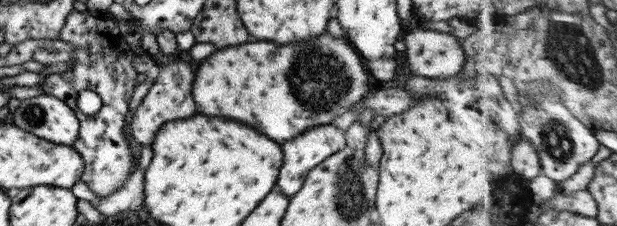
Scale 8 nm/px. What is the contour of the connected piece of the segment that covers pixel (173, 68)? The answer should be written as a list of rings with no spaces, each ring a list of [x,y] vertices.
[[[176,56],[170,62],[160,63],[158,66],[158,75],[152,85],[148,87],[146,96],[142,98],[138,107],[130,120],[130,134],[134,138],[134,142],[143,146],[149,146],[152,142],[155,130],[168,120],[176,120],[176,118],[188,118],[194,114],[194,102],[190,96],[190,88],[192,88],[192,80],[194,80],[194,72],[182,56]]]

